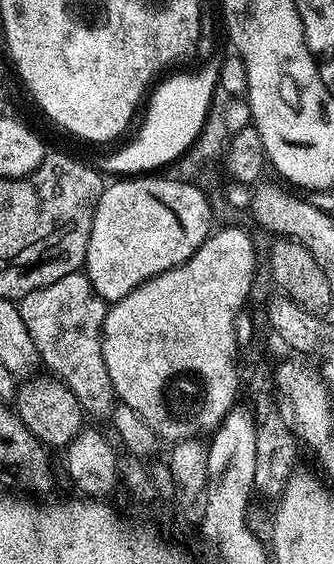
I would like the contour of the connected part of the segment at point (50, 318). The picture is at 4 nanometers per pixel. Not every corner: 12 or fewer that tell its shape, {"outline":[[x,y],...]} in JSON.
{"outline":[[75,271],[18,300],[40,362],[85,416],[118,404],[109,304]]}

